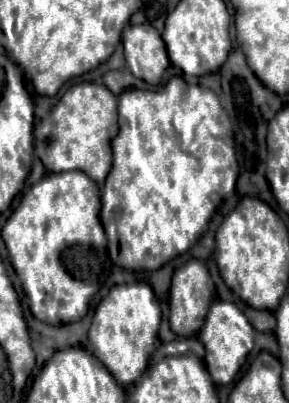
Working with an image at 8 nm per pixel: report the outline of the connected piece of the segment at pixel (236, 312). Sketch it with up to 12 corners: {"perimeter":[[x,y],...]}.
{"perimeter":[[214,301],[200,331],[204,361],[226,385],[254,347],[236,303]]}

